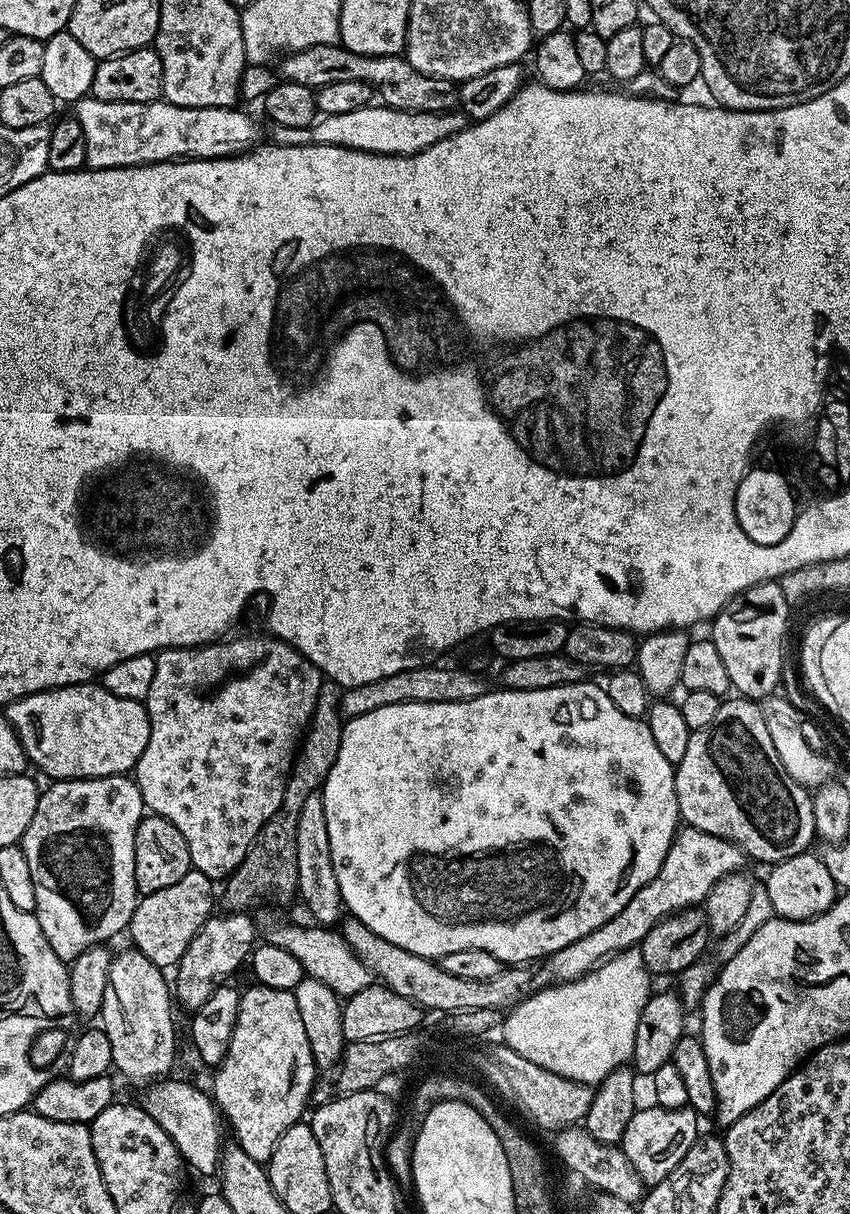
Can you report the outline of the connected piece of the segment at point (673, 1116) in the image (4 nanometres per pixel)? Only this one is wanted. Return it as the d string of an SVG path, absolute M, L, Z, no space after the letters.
M637 1107L634 1118L626 1126L626 1134L619 1142L619 1148L626 1154L626 1158L636 1168L636 1173L645 1185L651 1186L662 1182L686 1158L686 1150L694 1146L698 1135L696 1120L698 1114L692 1107L686 1108L652 1108Z

